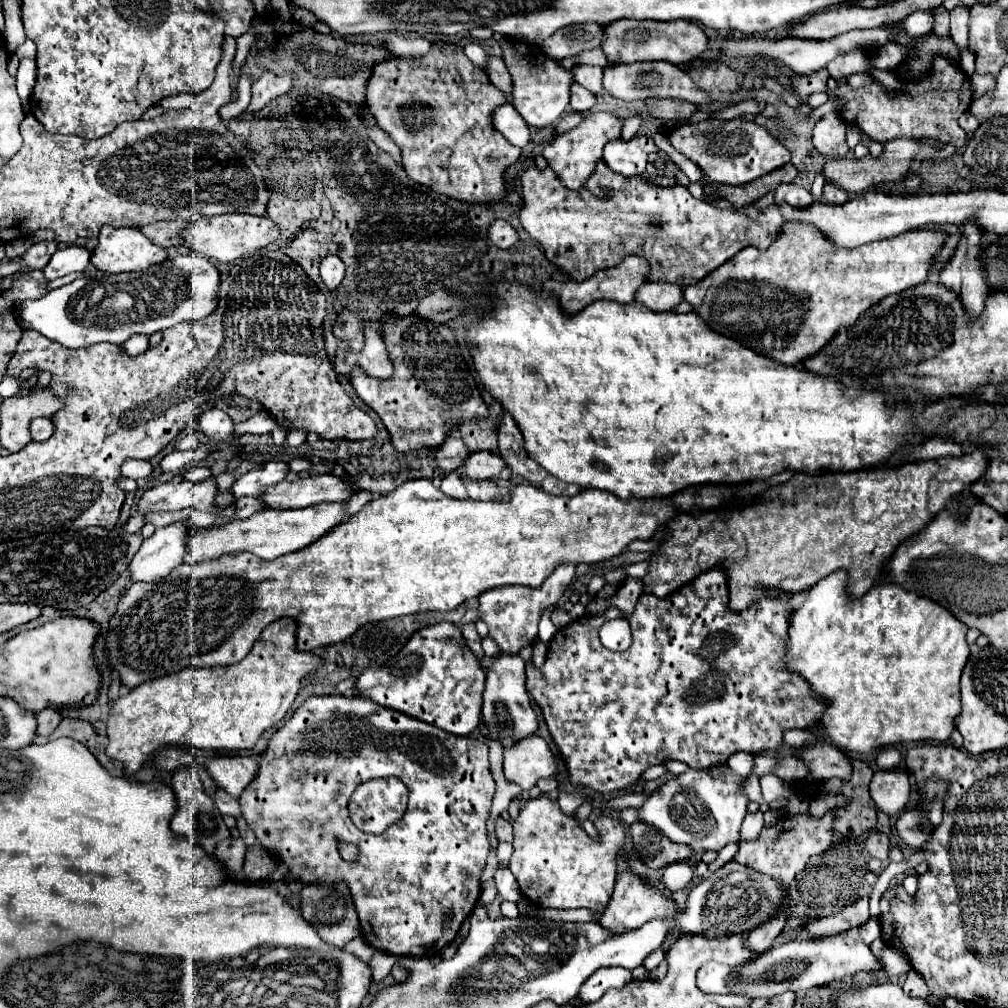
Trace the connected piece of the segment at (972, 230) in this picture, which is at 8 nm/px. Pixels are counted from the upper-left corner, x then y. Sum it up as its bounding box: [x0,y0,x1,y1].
[939,219,989,317]

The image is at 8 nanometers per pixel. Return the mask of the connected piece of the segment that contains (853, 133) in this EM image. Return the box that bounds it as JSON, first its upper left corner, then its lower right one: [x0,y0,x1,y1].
[847,127,871,149]

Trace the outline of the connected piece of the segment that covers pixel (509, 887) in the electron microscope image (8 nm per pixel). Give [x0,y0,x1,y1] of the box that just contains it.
[495,869,521,901]

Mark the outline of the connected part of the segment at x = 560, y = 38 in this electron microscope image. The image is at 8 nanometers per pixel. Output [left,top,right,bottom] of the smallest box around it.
[543,23,603,59]

